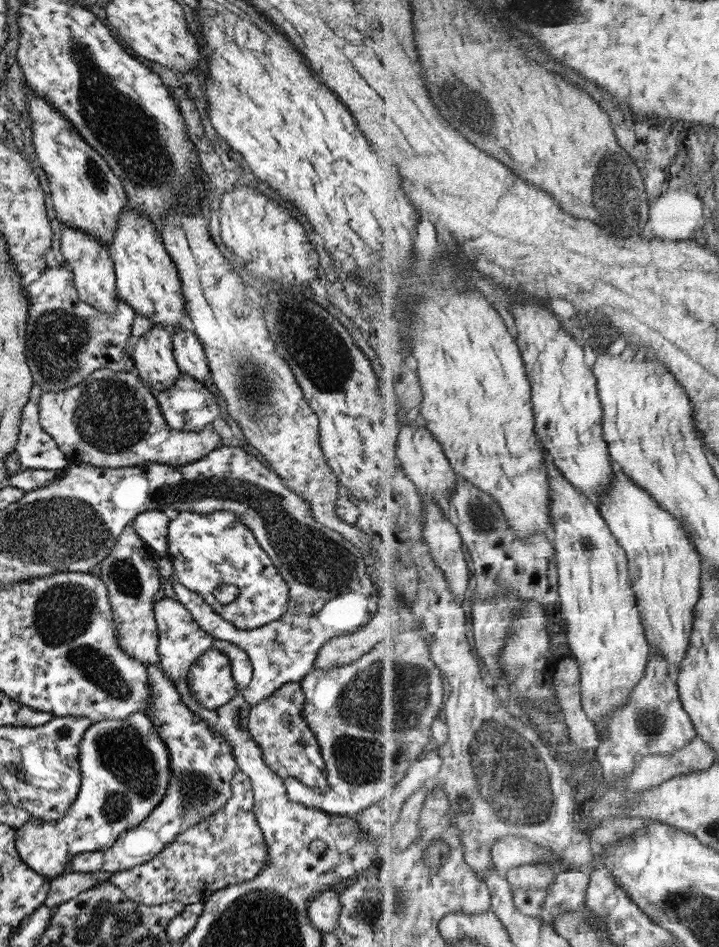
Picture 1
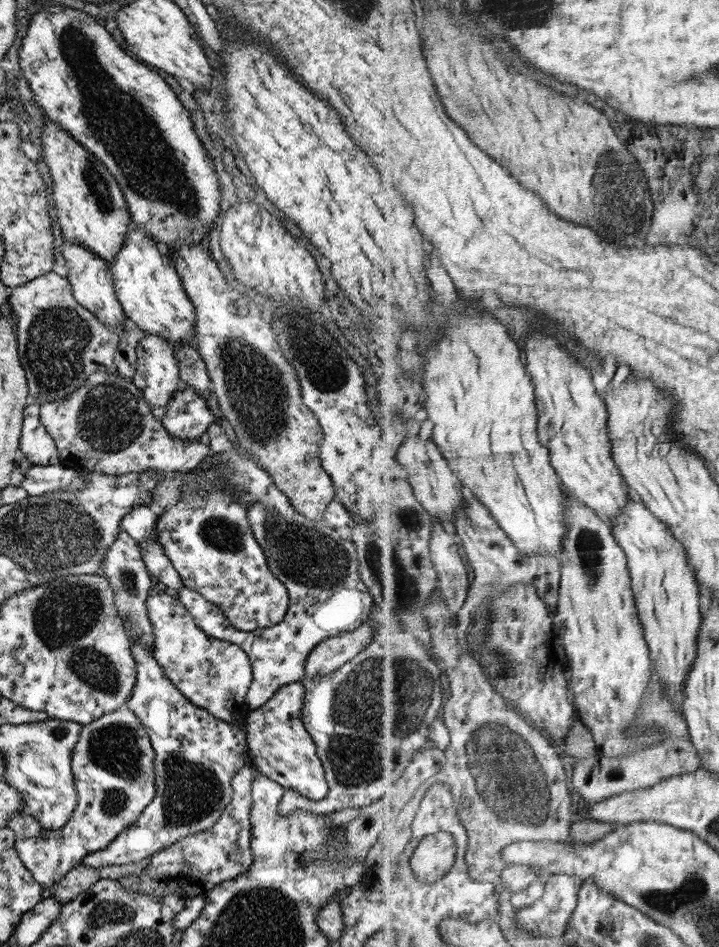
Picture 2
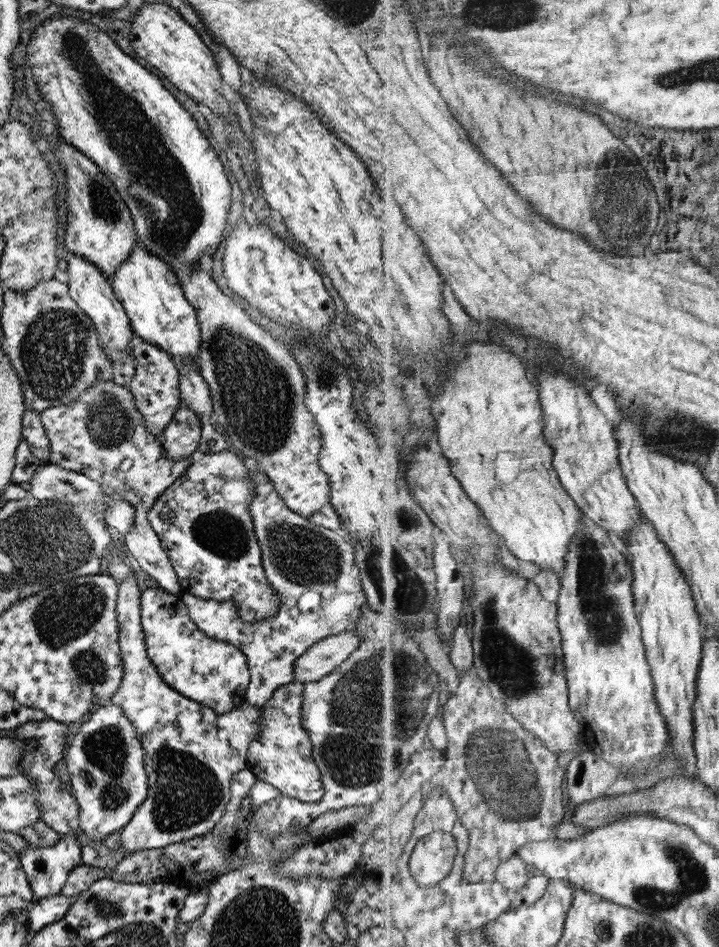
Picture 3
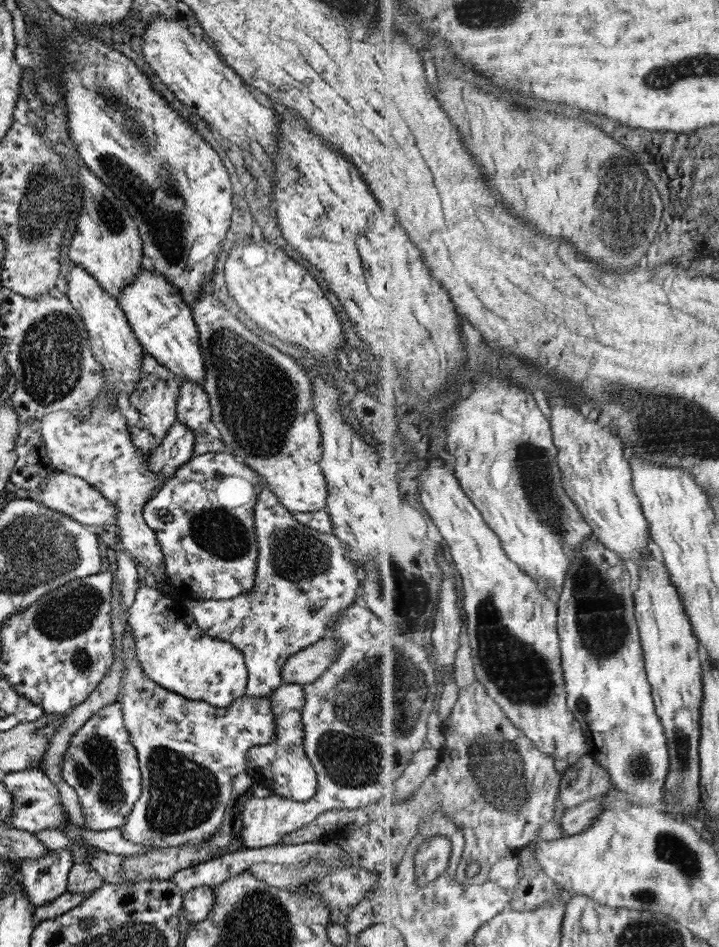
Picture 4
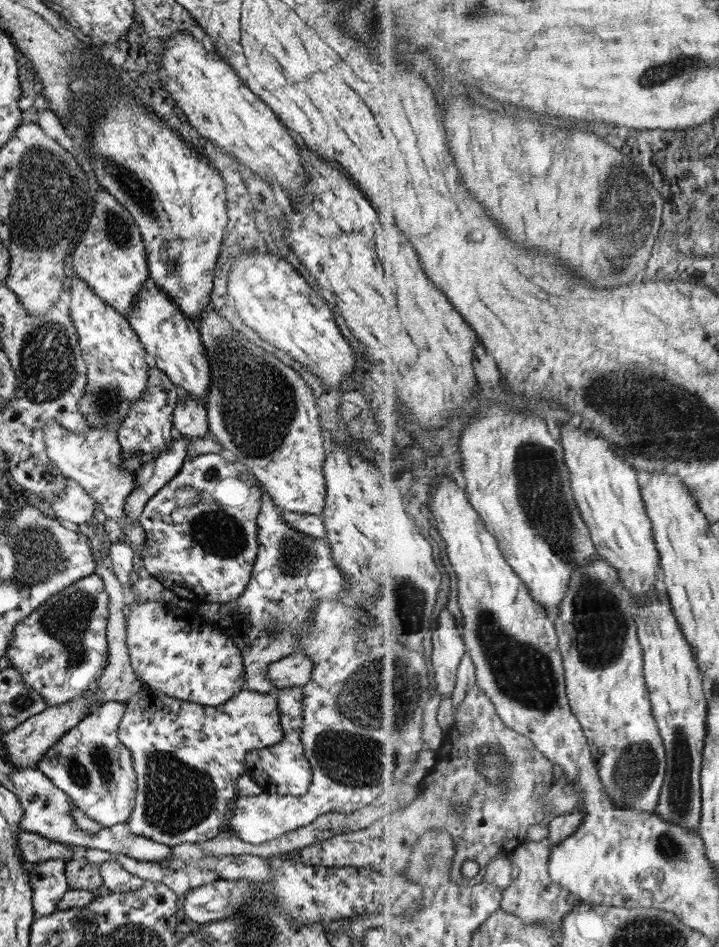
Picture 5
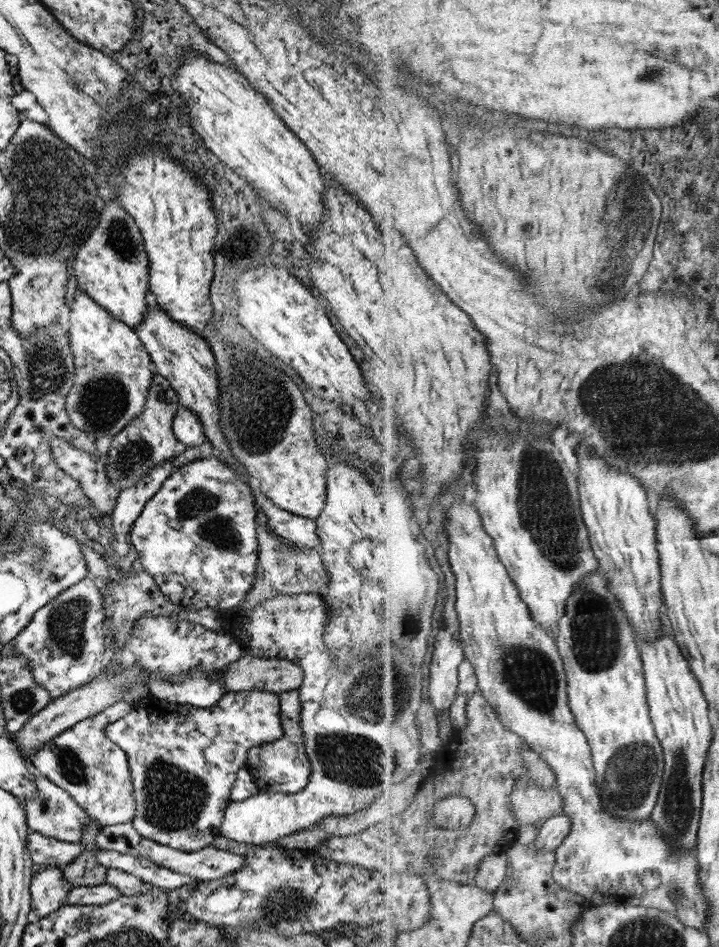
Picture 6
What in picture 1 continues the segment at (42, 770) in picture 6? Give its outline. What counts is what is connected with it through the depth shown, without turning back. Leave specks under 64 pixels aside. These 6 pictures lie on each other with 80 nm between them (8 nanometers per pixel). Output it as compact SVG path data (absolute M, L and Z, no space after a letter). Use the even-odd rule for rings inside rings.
M131 711L124 719L103 719L91 723L83 731L77 754L80 785L78 794L67 812L49 823L32 817L14 832L14 847L19 858L31 870L48 880L61 875L76 854L106 849L115 842L118 834L136 827L163 799L172 775L163 741L157 736L152 722L140 712Z

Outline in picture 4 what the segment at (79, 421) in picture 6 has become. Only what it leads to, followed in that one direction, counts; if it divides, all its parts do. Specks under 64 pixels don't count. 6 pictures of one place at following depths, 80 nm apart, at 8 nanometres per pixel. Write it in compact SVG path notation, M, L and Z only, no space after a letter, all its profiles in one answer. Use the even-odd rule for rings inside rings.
M75 264L67 273L66 280L66 296L83 322L83 328L87 331L87 340L90 342L91 356L95 362L99 363L102 370L102 388L97 395L104 394L104 392L119 394L117 401L123 399L124 405L129 393L134 389L134 384L140 381L142 348L137 337L133 334L116 299L101 290L86 270Z

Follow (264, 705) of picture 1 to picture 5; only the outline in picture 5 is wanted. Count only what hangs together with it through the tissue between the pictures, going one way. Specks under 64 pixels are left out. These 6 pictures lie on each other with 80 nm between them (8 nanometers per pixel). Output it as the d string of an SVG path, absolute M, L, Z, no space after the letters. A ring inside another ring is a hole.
M291 687L275 690L273 694L278 708L282 739L275 745L252 750L249 760L243 765L243 772L261 788L262 793L274 793L281 798L297 798L307 792L311 780L310 766L300 741L302 692L300 687Z

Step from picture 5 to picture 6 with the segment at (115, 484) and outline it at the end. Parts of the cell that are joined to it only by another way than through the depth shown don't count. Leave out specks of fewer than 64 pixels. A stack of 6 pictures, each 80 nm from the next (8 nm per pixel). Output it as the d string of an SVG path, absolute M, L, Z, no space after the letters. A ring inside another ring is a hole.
M56 436L49 444L49 452L56 465L79 483L90 504L101 515L110 516L120 490L110 485L103 470L103 466L106 465L106 453L89 454L77 450L70 445L70 442Z

